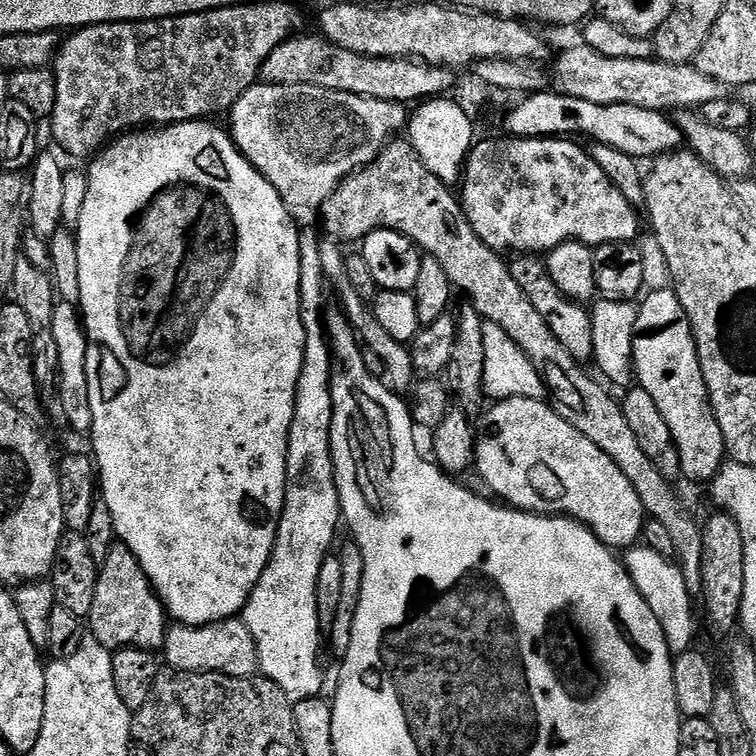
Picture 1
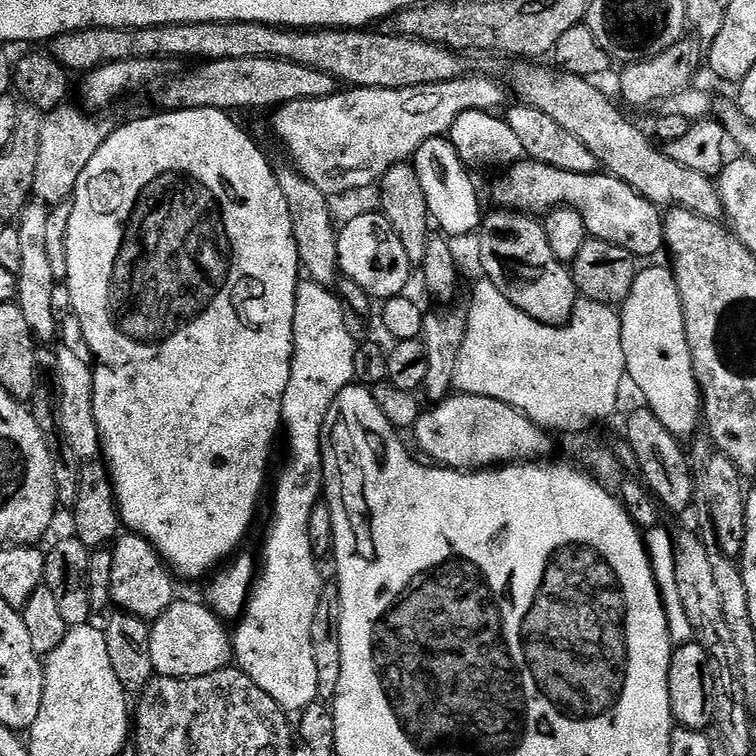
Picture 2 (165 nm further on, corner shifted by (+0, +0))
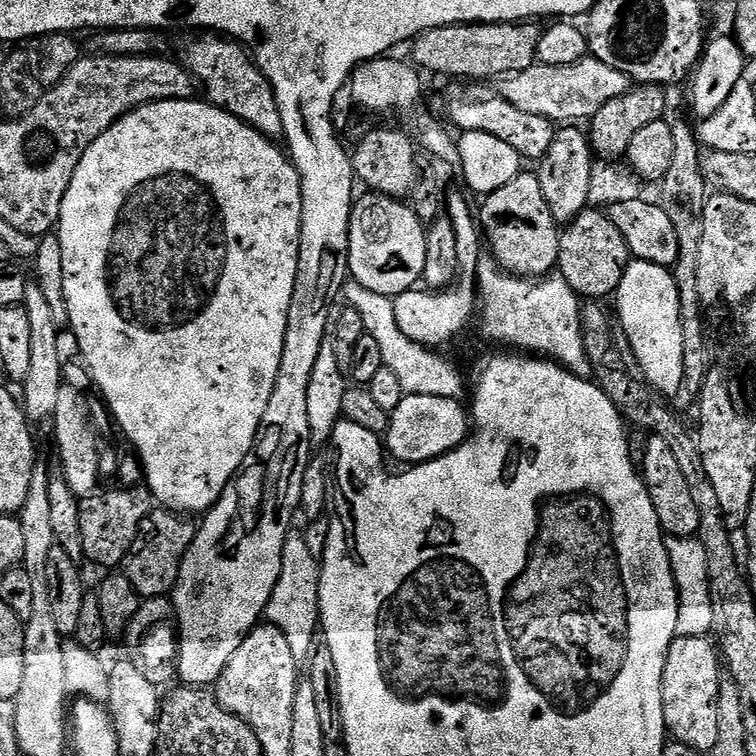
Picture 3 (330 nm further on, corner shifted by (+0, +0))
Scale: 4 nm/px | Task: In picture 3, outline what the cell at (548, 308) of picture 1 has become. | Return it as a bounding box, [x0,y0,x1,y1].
[478,170,561,278]

